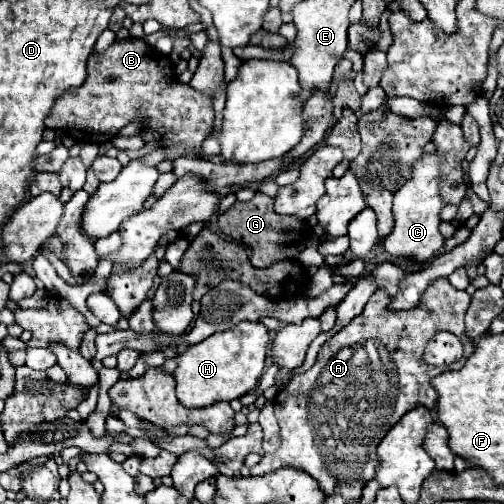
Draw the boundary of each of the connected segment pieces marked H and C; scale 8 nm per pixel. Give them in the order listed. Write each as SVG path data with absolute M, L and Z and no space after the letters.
M239 322L233 330L217 332L209 338L205 338L199 344L193 344L179 356L179 366L173 372L177 380L177 398L183 406L189 408L205 408L215 402L231 402L233 398L241 398L243 394L251 392L263 374L265 368L265 358L267 358L267 348L269 348L269 330L261 322Z
M437 152L423 154L423 158L419 158L417 164L413 166L411 178L405 182L401 190L397 190L395 200L393 200L395 224L393 224L391 234L383 240L383 248L391 256L407 256L417 262L427 262L435 254L439 254L443 246L443 236L439 232L439 224L441 224L439 212L443 208L441 186L439 186L441 164L443 164L443 156L439 156Z

